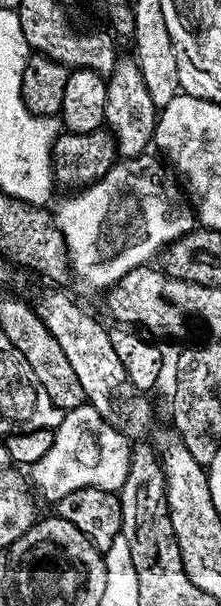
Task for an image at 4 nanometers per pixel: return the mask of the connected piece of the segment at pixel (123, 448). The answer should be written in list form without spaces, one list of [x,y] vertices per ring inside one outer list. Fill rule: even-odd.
[[[84,405],[66,412],[61,425],[54,428],[54,433],[55,440],[49,453],[45,453],[41,461],[29,467],[30,486],[36,492],[39,490],[48,499],[48,504],[58,503],[61,497],[65,497],[65,493],[73,493],[73,489],[96,487],[118,492],[125,485],[133,454],[132,444],[126,435],[105,422],[97,409]]]

